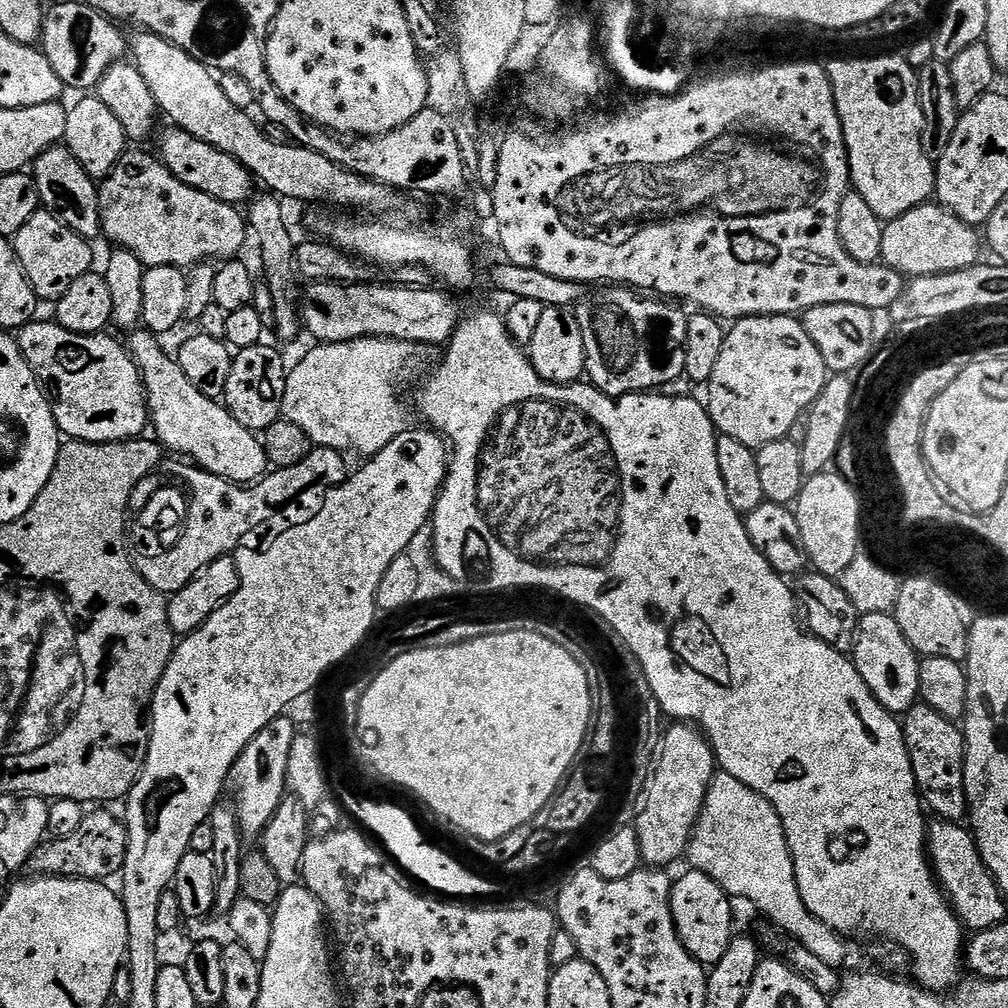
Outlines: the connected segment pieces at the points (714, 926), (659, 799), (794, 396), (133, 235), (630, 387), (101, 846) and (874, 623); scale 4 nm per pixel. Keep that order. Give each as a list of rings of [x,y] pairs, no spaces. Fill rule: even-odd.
[[[695,870],[685,876],[676,876],[670,894],[670,910],[674,926],[682,946],[695,960],[705,966],[718,963],[730,946],[734,935],[732,929],[732,904],[727,892],[714,878]]]
[[[687,722],[667,725],[658,749],[658,759],[650,772],[642,796],[644,809],[635,813],[640,859],[648,866],[668,866],[683,857],[692,840],[698,818],[702,814],[708,787],[718,771],[716,755],[699,728]]]
[[[795,315],[748,316],[735,321],[727,334],[714,374],[706,385],[706,407],[712,424],[719,435],[738,438],[738,442],[754,449],[766,442],[785,439],[794,422],[808,412],[830,377],[822,354],[818,354],[818,346],[810,342],[810,334],[806,334],[803,323]]]
[[[125,151],[112,173],[103,177],[98,184],[100,230],[105,237],[108,235],[113,240],[113,245],[135,254],[144,263],[145,269],[171,264],[173,268],[188,270],[194,264],[223,262],[241,255],[244,239],[249,239],[250,229],[245,213],[237,205],[218,202],[218,198],[210,198],[210,194],[202,194],[202,190],[194,190],[186,186],[186,182],[178,182],[164,161],[153,153],[152,157],[148,152],[132,151]]]
[[[608,286],[605,289],[605,292],[598,293],[593,300],[581,300],[574,308],[578,326],[582,326],[582,342],[586,350],[584,367],[592,387],[600,389],[607,396],[630,396],[647,393],[662,383],[683,377],[686,366],[688,316],[676,308],[671,308],[676,306],[663,299],[645,298],[624,286]]]
[[[89,811],[82,818],[82,826],[70,834],[70,838],[49,839],[41,843],[31,856],[30,868],[40,876],[58,876],[73,880],[107,881],[121,871],[126,858],[128,830],[119,815],[111,816],[108,812]]]
[[[866,612],[861,615],[860,625],[856,627],[856,646],[850,653],[862,682],[870,686],[874,698],[890,713],[909,712],[920,700],[920,662],[921,657],[910,646],[902,626],[898,626],[892,612]]]

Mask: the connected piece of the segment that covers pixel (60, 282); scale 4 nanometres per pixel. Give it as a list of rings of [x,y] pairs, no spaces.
[[[41,210],[32,215],[30,222],[18,230],[14,237],[16,257],[41,301],[55,302],[82,278],[82,274],[93,271],[92,247],[89,241],[83,240],[70,226],[66,226],[54,212]]]

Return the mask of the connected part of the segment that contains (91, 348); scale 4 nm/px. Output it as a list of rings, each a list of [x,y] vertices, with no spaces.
[[[37,318],[19,329],[18,343],[52,405],[61,435],[95,444],[139,439],[150,417],[144,379],[132,353],[109,334],[74,334],[48,320]]]

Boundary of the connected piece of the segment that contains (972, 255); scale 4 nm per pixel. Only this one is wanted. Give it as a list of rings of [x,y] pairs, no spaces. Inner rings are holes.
[[[929,202],[885,223],[880,260],[905,278],[950,274],[977,263],[980,248],[982,252],[982,240],[973,225],[959,220],[939,202]]]

